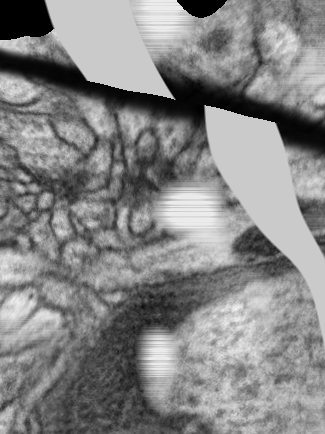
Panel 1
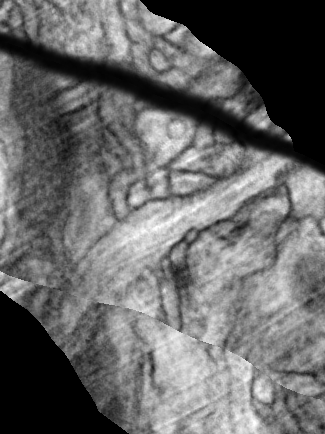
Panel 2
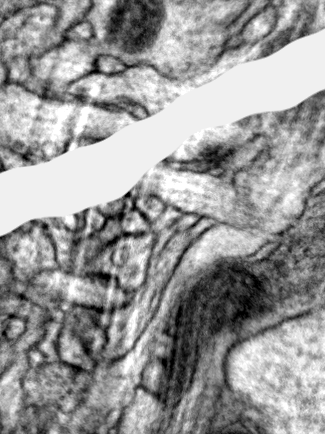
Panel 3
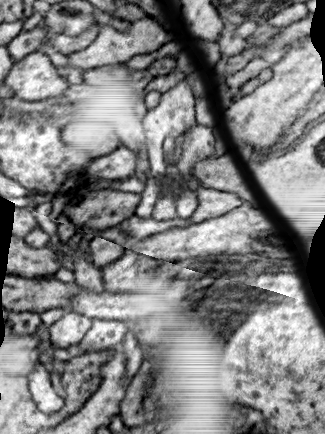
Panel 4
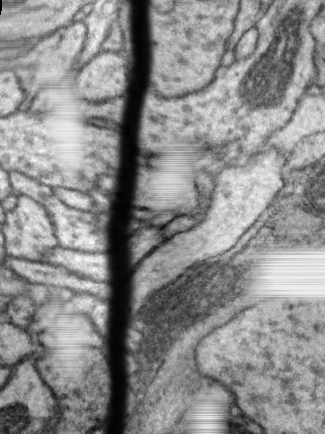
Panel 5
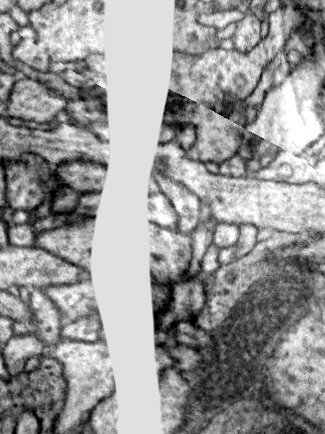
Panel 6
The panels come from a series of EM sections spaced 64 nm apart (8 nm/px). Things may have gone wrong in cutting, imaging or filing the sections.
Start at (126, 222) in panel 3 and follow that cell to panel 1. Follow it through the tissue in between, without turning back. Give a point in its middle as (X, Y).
(101, 158)

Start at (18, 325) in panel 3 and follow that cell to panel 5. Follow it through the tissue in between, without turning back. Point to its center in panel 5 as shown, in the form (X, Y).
(21, 310)

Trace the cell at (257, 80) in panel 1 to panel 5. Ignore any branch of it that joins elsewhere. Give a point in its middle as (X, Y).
(246, 46)

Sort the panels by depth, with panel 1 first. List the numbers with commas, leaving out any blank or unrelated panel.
1, 4, 6, 2, 3, 5

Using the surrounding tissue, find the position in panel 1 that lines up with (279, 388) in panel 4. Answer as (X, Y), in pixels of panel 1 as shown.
(227, 387)

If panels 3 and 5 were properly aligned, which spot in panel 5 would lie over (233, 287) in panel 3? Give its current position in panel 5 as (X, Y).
(209, 285)

